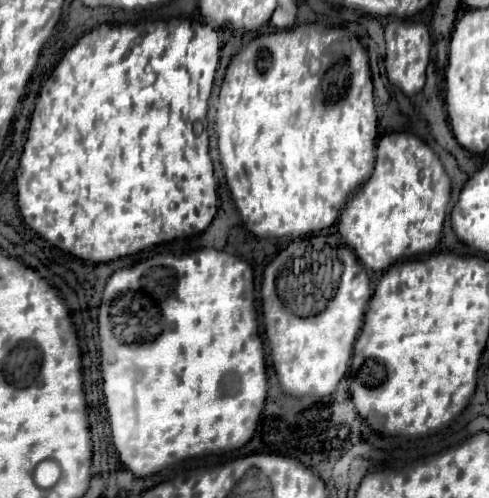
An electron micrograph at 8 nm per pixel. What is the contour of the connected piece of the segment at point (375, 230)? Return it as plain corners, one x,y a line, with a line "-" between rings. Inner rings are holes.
412,133
384,135
378,141
376,165
372,177
360,187
360,191
356,191
350,197
338,221
338,233
344,239
344,243
348,243
348,247
356,253
356,257
362,261
366,269
386,271
388,267
392,267
392,263
400,263
404,259
432,253
438,247
450,195
452,195
452,183
448,173
444,171
434,151
420,137

